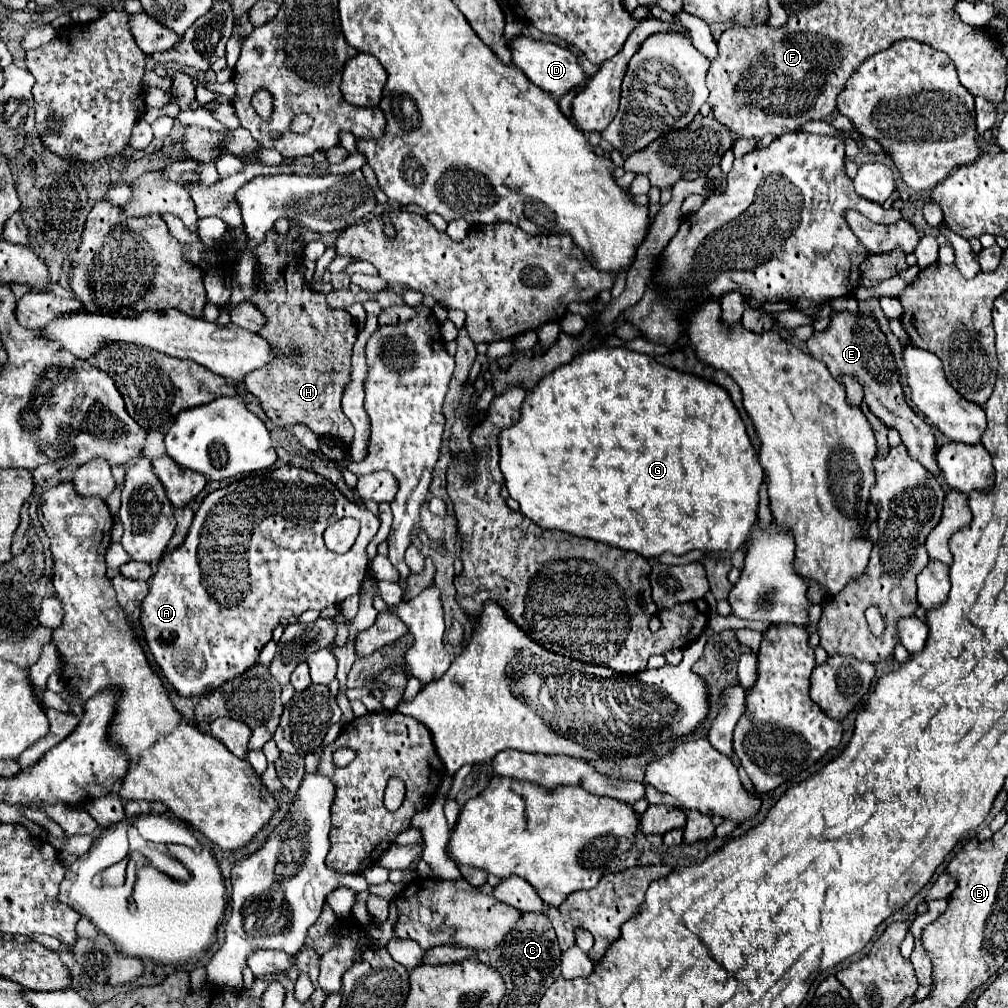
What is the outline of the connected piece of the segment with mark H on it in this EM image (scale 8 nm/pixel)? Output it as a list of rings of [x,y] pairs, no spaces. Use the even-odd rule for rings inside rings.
[[[293,227],[287,237],[277,237],[273,229],[267,233],[263,247],[259,247],[259,251],[255,251],[257,263],[259,263],[259,289],[251,297],[251,303],[255,301],[257,307],[267,317],[267,323],[265,323],[263,331],[259,331],[259,333],[265,335],[267,341],[275,343],[275,345],[295,343],[295,347],[305,349],[305,359],[303,359],[303,363],[275,361],[263,369],[251,371],[245,377],[245,387],[249,393],[253,393],[261,401],[261,407],[265,409],[265,413],[277,427],[291,427],[291,425],[303,423],[319,437],[333,437],[333,439],[339,439],[349,445],[353,439],[353,425],[341,409],[341,397],[351,381],[351,353],[353,353],[353,345],[357,341],[359,331],[357,331],[355,319],[347,311],[331,309],[325,303],[323,293],[317,293],[303,283],[303,279],[297,273],[301,259],[287,253],[291,249],[291,243],[297,239],[299,239],[299,227]]]

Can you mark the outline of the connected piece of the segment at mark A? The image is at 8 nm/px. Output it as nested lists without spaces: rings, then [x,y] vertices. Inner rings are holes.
[[[281,465],[279,469],[267,473],[267,475],[251,475],[245,479],[239,479],[227,487],[221,487],[213,493],[209,493],[199,511],[193,517],[193,525],[187,533],[187,539],[181,547],[177,547],[171,555],[163,555],[157,573],[153,575],[153,579],[149,581],[149,593],[141,603],[141,627],[143,627],[143,635],[145,635],[145,643],[153,655],[153,659],[157,661],[161,673],[165,675],[165,679],[173,685],[173,689],[181,695],[181,697],[199,697],[199,695],[207,695],[213,689],[221,687],[223,683],[235,679],[237,675],[245,673],[249,667],[253,667],[259,659],[261,649],[267,645],[267,641],[271,641],[273,629],[281,623],[281,619],[285,617],[299,617],[303,611],[309,609],[317,609],[323,611],[325,607],[333,605],[333,603],[343,603],[343,599],[357,595],[361,589],[361,581],[367,575],[367,545],[369,541],[375,537],[379,529],[379,519],[363,505],[363,503],[355,503],[349,501],[345,495],[341,495],[339,489],[333,487],[331,481],[327,481],[325,477],[307,471],[303,467],[293,467],[293,465]],[[341,517],[355,517],[361,523],[361,531],[359,537],[355,541],[355,545],[351,547],[351,551],[347,551],[347,555],[337,555],[333,551],[329,551],[325,547],[323,541],[323,531],[335,523]]]

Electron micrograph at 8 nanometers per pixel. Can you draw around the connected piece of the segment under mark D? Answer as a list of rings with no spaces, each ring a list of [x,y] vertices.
[[[517,35],[515,39],[511,39],[511,55],[513,55],[513,65],[519,67],[533,85],[541,87],[543,91],[551,93],[553,97],[561,97],[567,91],[571,91],[573,87],[583,87],[587,83],[587,75],[579,67],[577,57],[569,49],[565,49],[557,43],[535,41],[531,37]]]

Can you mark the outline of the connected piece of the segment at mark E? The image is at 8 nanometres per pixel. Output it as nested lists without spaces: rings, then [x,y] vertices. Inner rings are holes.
[[[833,313],[829,327],[821,333],[813,333],[807,341],[809,355],[813,359],[823,361],[835,379],[849,375],[863,385],[865,403],[889,429],[897,429],[903,445],[911,459],[919,461],[931,473],[941,473],[935,463],[935,437],[929,423],[925,423],[905,401],[905,391],[899,379],[899,371],[895,369],[891,347],[887,343],[885,333],[881,333],[879,323],[871,315],[863,313]]]

